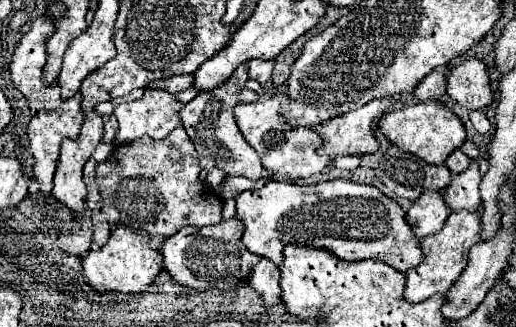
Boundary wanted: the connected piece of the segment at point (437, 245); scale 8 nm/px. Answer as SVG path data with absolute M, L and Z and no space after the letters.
M455 211L447 217L445 225L435 233L425 237L419 245L423 251L423 263L407 271L407 281L405 281L405 299L411 303L425 301L433 295L447 293L449 287L459 279L463 269L467 267L467 255L469 247L479 241L479 231L481 231L481 215L471 213L471 211Z

